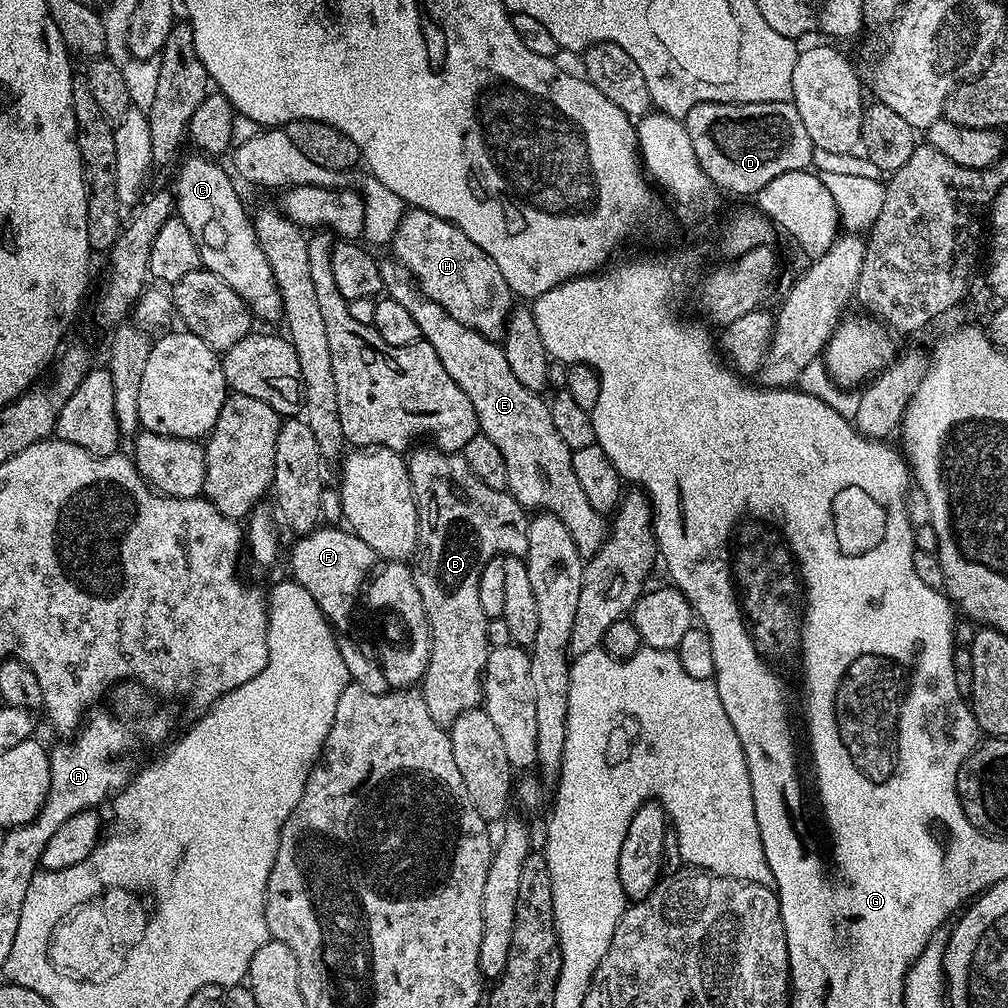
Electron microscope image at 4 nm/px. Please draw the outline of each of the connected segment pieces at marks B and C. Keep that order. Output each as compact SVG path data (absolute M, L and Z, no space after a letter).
M439 450L413 451L407 457L412 493L416 499L416 519L420 532L420 549L416 561L411 561L412 581L421 590L426 632L430 637L431 652L424 679L418 691L426 702L426 710L441 726L451 726L457 716L475 709L482 700L482 677L488 661L489 617L478 602L478 582L482 570L490 561L506 556L520 556L528 550L527 511L506 490L494 490L482 483L470 470L463 455Z
M192 154L189 160L179 161L180 169L176 172L176 188L174 187L174 208L182 222L186 222L186 230L194 234L194 242L198 246L201 265L213 272L226 286L230 286L248 304L253 313L281 311L279 287L276 284L274 270L263 253L262 246L256 240L253 217L244 209L240 201L240 192L232 185L233 177L219 168L215 159L204 154Z

